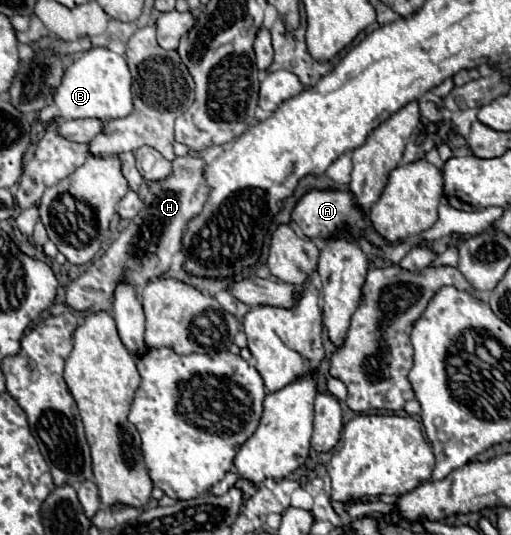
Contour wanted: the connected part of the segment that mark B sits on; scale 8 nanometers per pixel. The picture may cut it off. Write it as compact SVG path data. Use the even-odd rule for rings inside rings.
M91 48L77 56L73 64L65 70L63 82L53 96L53 104L39 112L39 122L47 124L51 118L75 120L75 118L101 118L113 120L123 118L133 110L131 100L131 72L123 56L107 48Z

